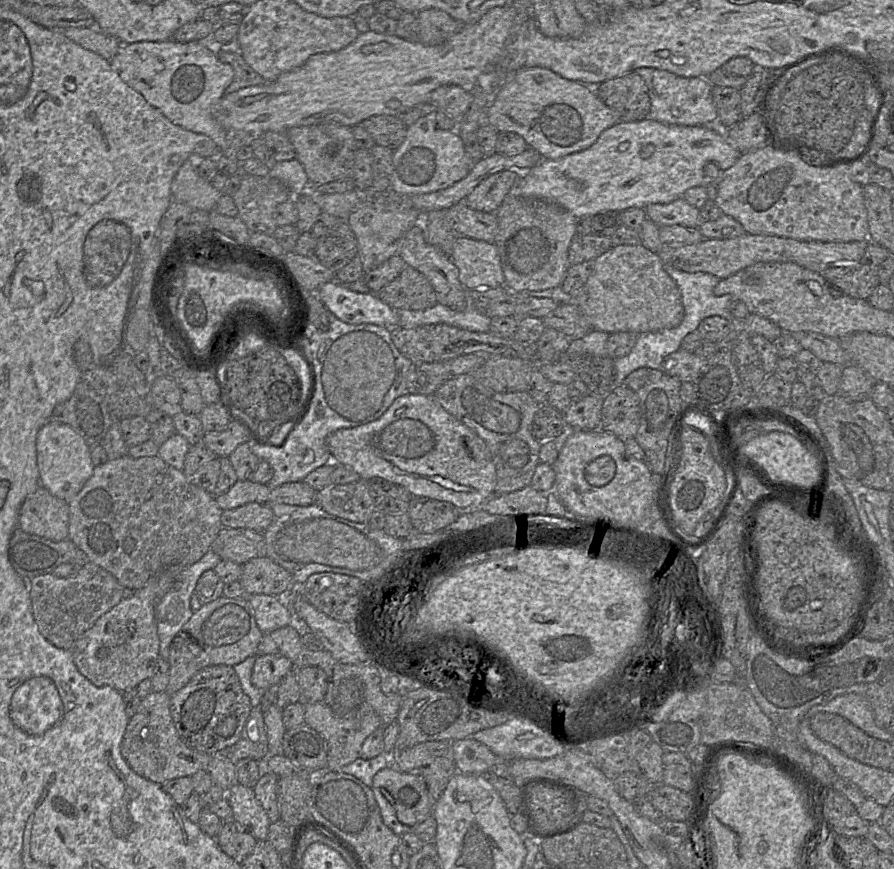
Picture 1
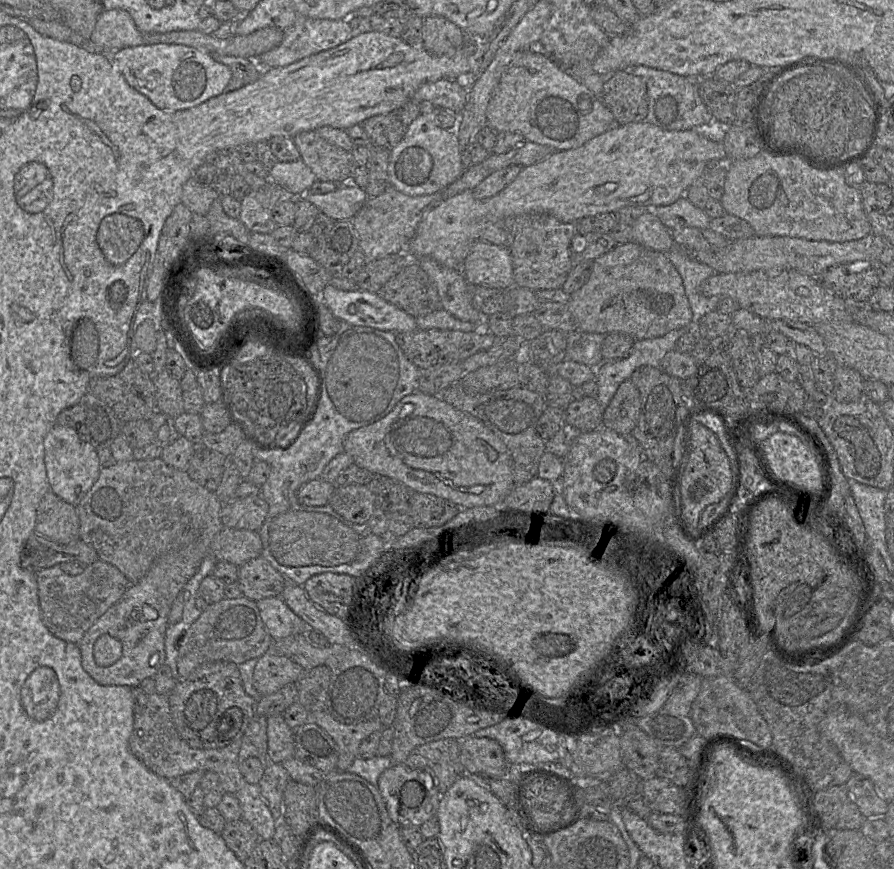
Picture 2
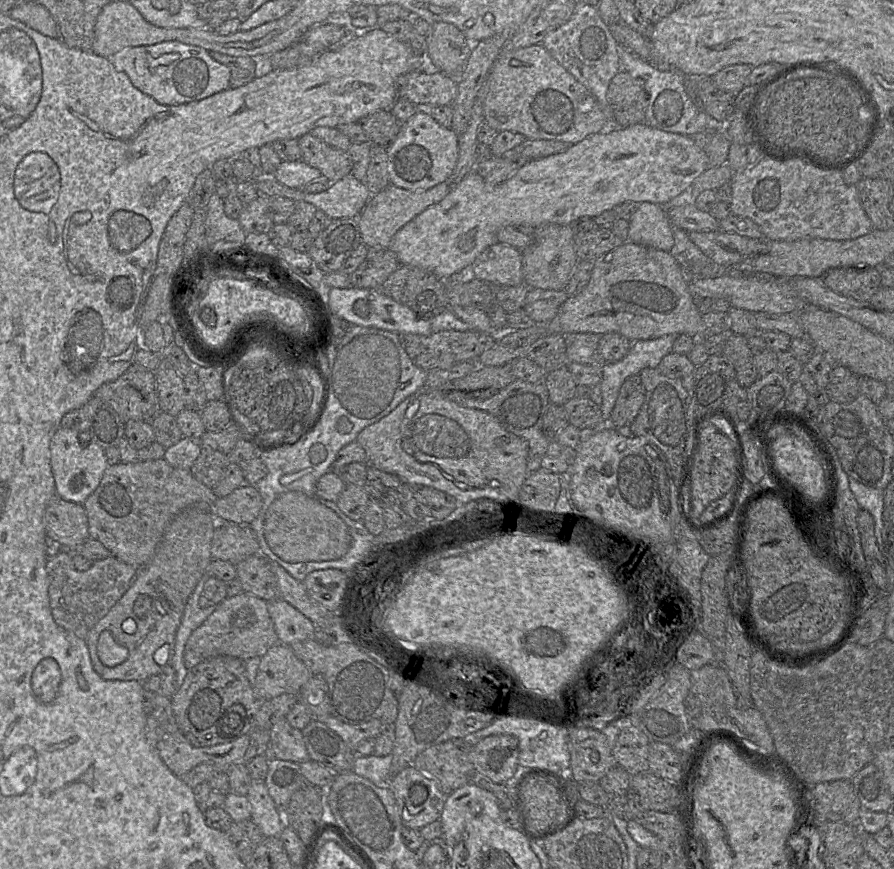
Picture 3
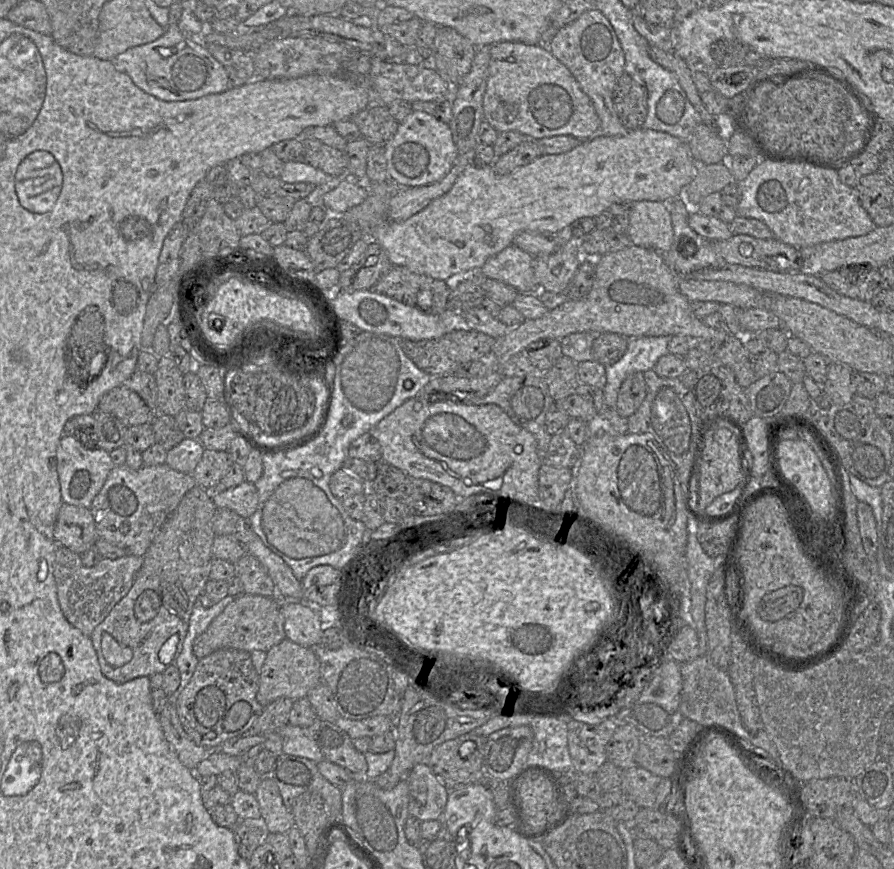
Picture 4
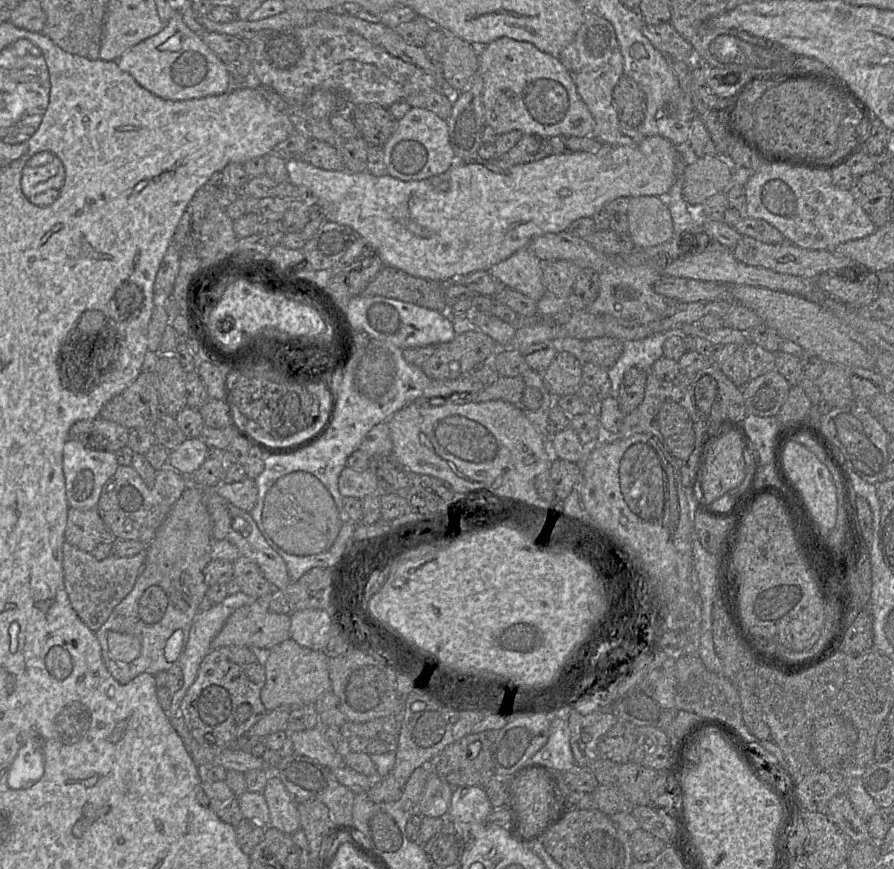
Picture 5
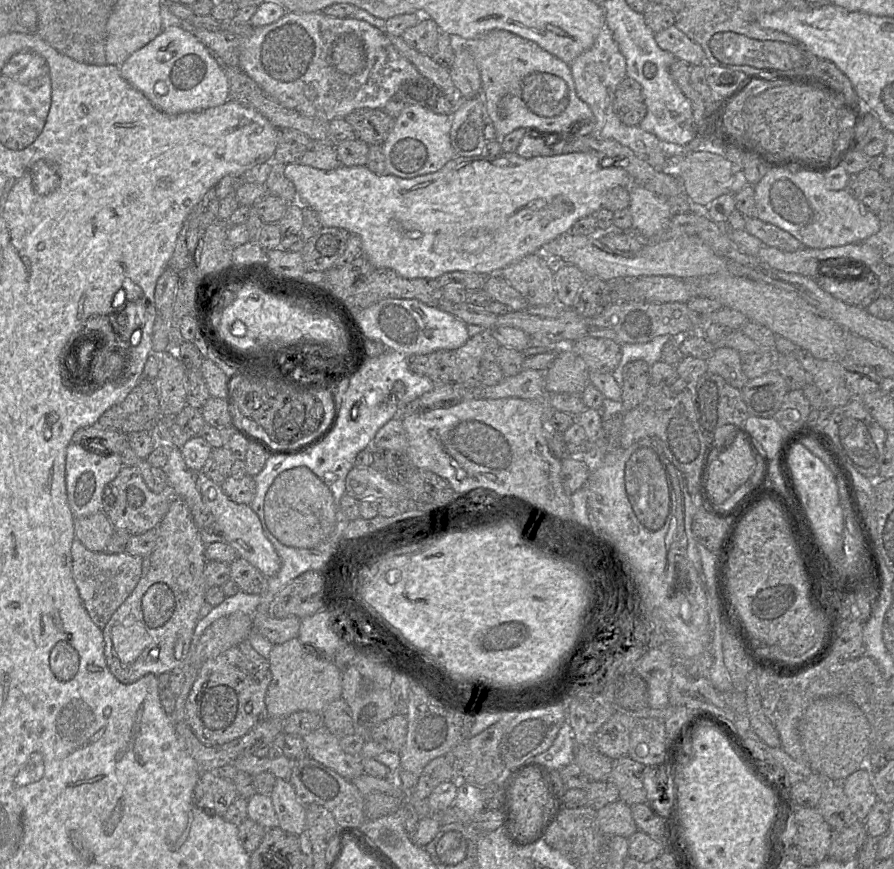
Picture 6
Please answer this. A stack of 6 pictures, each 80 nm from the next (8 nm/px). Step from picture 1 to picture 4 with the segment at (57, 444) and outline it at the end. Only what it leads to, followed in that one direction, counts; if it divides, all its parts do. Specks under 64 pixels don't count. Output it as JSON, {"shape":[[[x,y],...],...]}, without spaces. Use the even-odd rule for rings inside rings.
{"shape":[[[62,436],[57,448],[57,472],[63,503],[89,508],[114,467],[109,452],[85,448],[75,436]]]}

